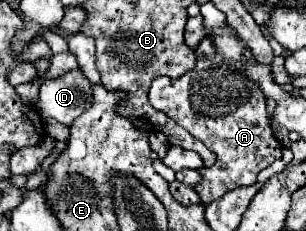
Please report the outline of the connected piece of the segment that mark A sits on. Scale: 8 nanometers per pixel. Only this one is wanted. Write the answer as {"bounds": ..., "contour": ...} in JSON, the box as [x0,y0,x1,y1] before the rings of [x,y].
{"bounds":[149,37,281,205],"contour":[[[205,37],[195,49],[195,55],[197,65],[189,73],[177,79],[157,77],[151,83],[149,103],[157,111],[167,113],[217,155],[213,167],[197,169],[201,183],[193,185],[201,203],[209,205],[231,189],[253,185],[259,171],[281,159],[281,145],[273,135],[271,119],[265,111],[265,95],[253,81],[241,75],[241,63],[221,57],[215,51],[213,37]]]}

